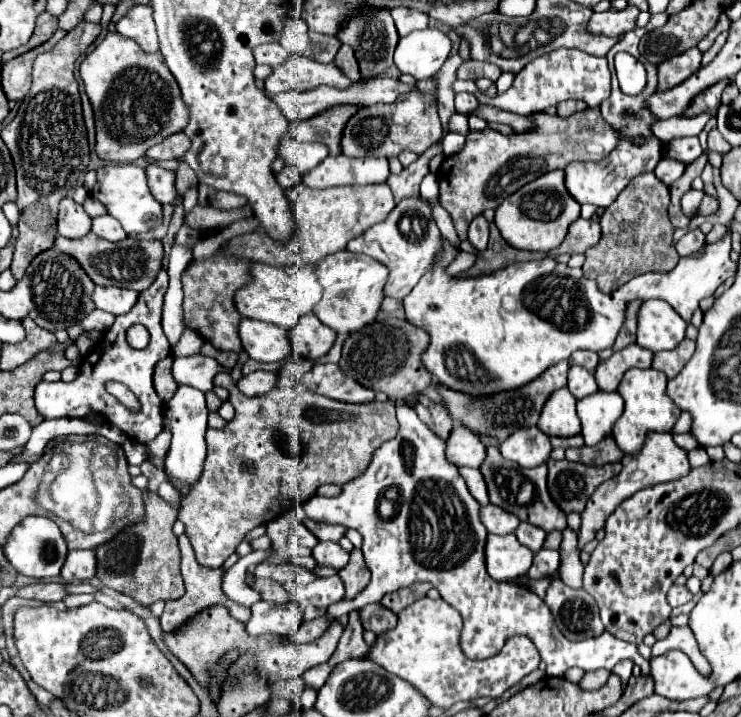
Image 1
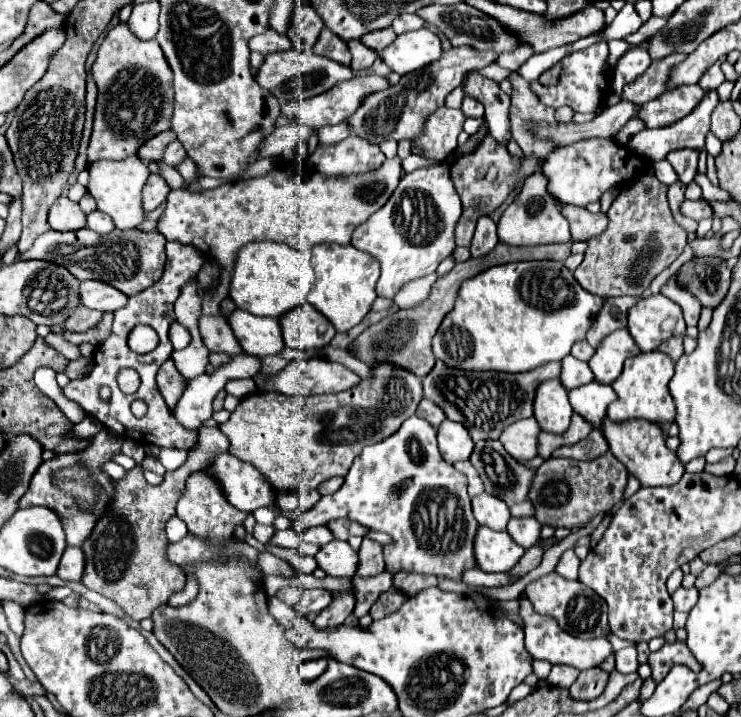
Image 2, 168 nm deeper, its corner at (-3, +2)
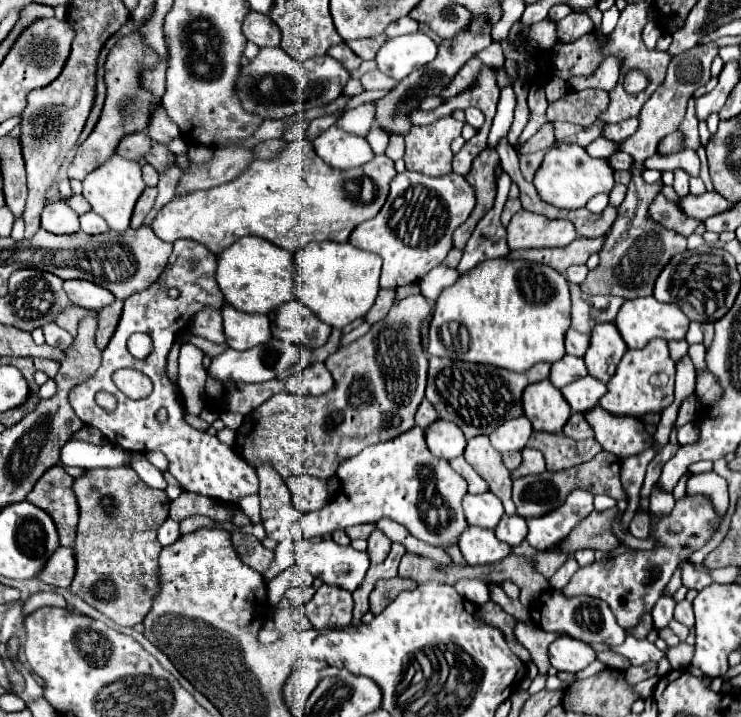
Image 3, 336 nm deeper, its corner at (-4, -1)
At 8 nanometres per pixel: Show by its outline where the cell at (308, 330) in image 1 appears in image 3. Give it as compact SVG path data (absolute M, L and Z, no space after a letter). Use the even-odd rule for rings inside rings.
M291 299L271 313L271 333L275 339L315 349L325 345L331 327L317 319L301 301Z

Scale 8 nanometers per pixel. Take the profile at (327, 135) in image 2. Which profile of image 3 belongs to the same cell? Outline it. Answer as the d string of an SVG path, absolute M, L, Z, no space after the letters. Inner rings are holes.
M365 103L365 105L359 105L355 109L349 109L335 125L353 133L353 135L365 135L371 125L375 121L375 105L373 103Z

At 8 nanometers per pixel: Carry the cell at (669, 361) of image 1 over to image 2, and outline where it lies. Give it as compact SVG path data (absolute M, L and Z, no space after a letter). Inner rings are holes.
M678 336L678 338L668 338L664 344L660 344L660 348L658 348L660 352L664 352L666 356L670 356L672 358L672 362L676 362L682 354L684 354L684 348L682 348L682 338Z

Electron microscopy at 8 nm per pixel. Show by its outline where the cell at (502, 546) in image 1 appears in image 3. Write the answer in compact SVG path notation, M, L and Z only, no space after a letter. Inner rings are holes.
M467 527L459 535L459 549L461 555L469 565L485 565L493 561L501 561L509 555L509 545L501 543L495 537L493 529L481 527Z

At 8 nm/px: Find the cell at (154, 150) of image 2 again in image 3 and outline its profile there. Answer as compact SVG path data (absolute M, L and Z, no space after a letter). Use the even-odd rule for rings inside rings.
M131 133L131 135L125 135L119 145L117 145L117 155L125 157L125 159L141 159L145 157L145 153L149 151L151 147L151 139L147 137L147 133Z

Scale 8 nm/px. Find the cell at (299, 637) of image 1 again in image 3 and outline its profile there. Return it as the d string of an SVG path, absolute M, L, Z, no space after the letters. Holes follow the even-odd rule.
M321 585L311 603L307 603L303 609L317 629L343 629L351 623L353 597L341 587Z

